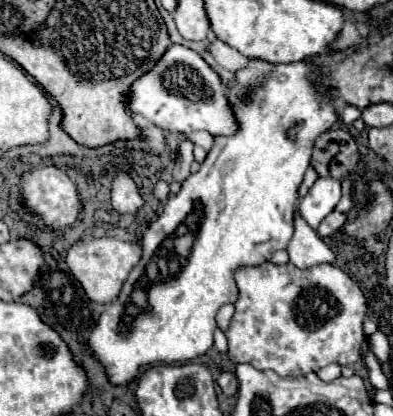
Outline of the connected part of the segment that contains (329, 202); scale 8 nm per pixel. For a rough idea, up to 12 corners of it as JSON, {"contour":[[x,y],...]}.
{"contour":[[319,177],[299,201],[299,213],[317,229],[341,199],[333,177]]}

